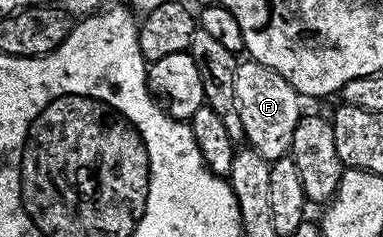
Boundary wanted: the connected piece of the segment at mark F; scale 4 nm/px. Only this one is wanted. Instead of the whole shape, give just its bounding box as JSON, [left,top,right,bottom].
[234,59,302,162]

